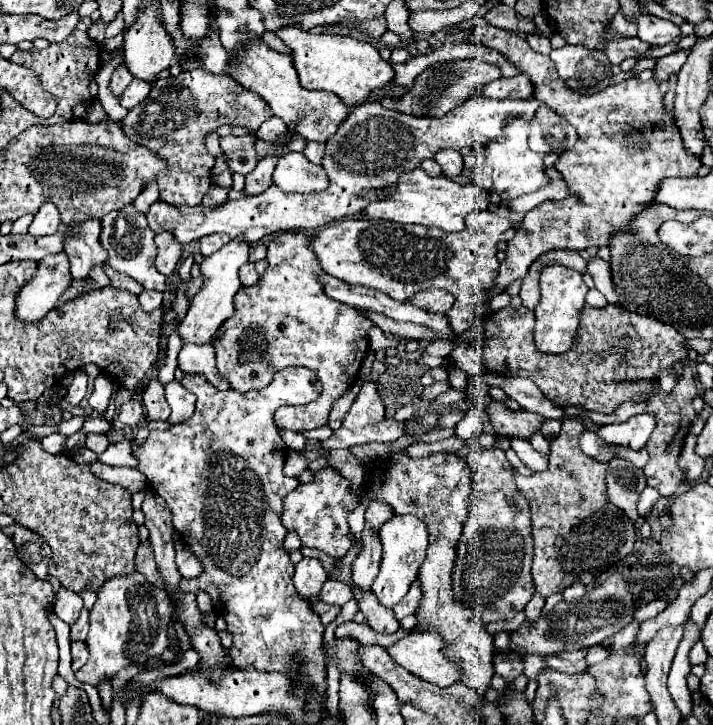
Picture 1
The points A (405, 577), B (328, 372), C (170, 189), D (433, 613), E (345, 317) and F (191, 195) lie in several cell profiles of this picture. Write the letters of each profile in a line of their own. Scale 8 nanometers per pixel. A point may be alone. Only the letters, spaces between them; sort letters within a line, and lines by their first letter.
A
B E
C F
D

